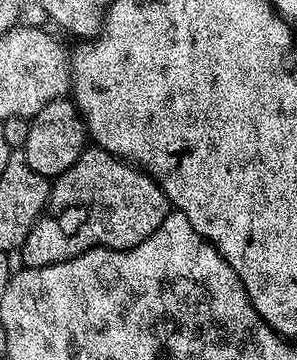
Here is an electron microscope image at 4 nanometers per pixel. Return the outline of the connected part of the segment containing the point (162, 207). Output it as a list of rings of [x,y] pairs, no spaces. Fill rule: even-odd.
[[[88,147],[69,171],[54,178],[47,208],[23,244],[23,264],[40,269],[90,249],[132,249],[161,227],[168,212],[166,195],[148,173],[104,149]]]

